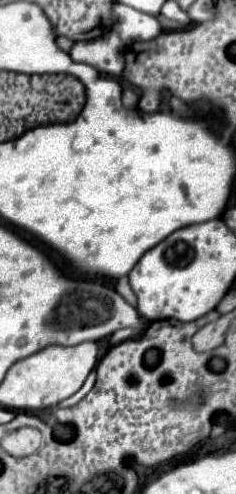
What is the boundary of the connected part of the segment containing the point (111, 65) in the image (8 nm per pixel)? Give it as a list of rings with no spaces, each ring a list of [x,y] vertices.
[[[115,31],[93,41],[77,41],[69,51],[73,61],[87,63],[105,75],[119,77],[123,71],[123,45]]]

